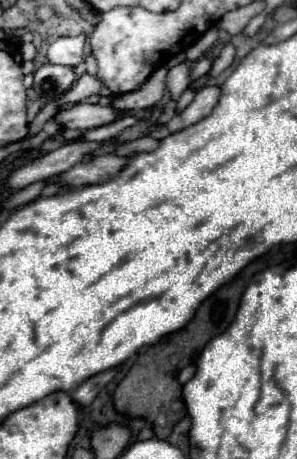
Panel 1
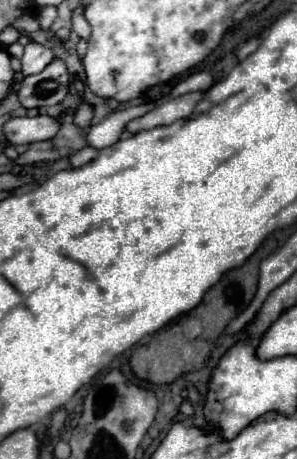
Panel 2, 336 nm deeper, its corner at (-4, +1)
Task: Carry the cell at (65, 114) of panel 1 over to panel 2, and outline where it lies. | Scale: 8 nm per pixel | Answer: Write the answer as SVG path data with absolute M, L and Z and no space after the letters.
M23 116L23 118L9 118L3 124L3 134L9 144L31 144L37 140L49 140L55 136L59 124L51 116Z

